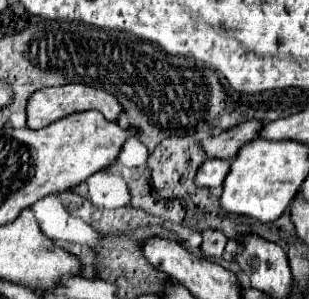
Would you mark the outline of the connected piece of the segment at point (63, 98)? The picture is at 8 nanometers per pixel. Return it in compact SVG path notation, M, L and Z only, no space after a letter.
M66 84L66 86L58 86L58 88L38 90L30 98L28 110L26 110L28 112L28 128L44 128L44 126L68 116L68 114L86 112L86 110L98 110L110 122L116 122L120 112L124 112L118 98L114 98L110 92L104 92L104 90L98 90L98 88L92 88L92 86L82 86L82 84Z

